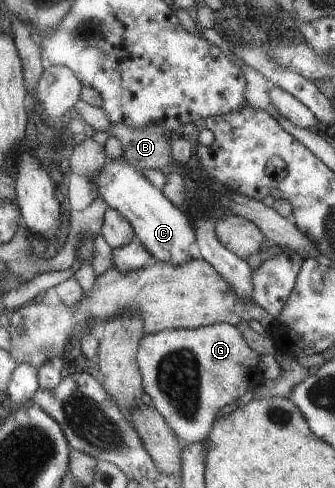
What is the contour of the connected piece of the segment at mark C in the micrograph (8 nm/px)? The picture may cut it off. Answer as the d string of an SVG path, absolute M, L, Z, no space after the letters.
M111 160L103 164L88 183L95 187L97 196L107 203L108 208L116 209L127 219L135 237L157 261L183 265L197 255L193 246L195 233L192 221L177 206L173 206L159 188L151 185L138 169L125 161Z

